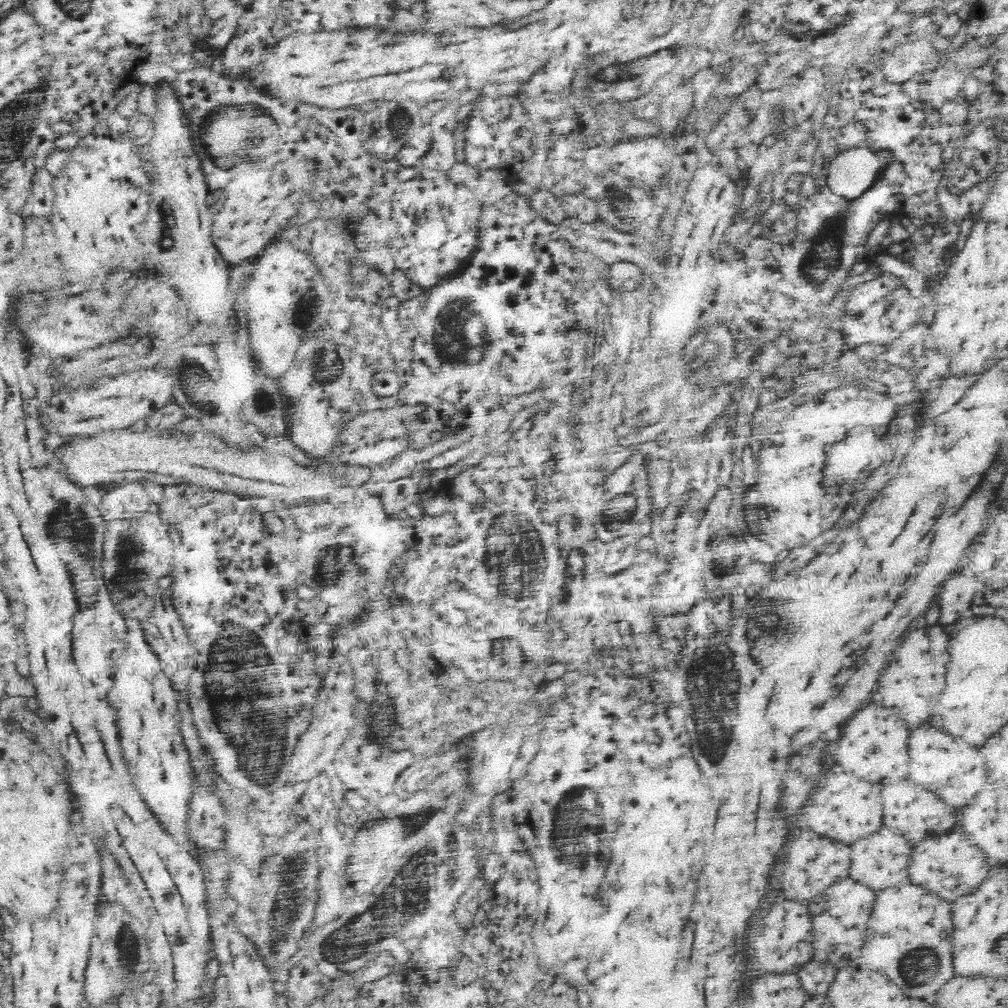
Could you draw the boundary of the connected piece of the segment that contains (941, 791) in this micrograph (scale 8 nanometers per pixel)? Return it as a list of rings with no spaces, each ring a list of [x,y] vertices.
[[[930,720],[910,728],[906,750],[908,758],[906,780],[924,787],[957,811],[990,786],[985,766],[982,766],[976,748],[972,748],[972,744],[969,744],[968,748],[962,746],[962,750],[958,748],[960,746],[954,744],[954,736],[946,734],[946,730],[936,728],[935,723]]]

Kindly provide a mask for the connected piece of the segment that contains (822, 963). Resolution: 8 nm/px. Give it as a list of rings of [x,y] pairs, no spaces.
[[[812,958],[796,972],[800,983],[808,991],[811,998],[826,996],[828,989],[835,980],[839,965],[832,964],[821,958]]]

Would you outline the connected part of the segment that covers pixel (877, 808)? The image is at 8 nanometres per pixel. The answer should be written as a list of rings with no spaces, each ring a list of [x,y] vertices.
[[[830,770],[826,772],[828,774],[822,780],[824,784],[817,785],[814,789],[816,792],[810,797],[810,806],[806,808],[806,812],[802,812],[806,814],[804,829],[849,846],[856,839],[868,836],[872,831],[883,827],[883,802],[879,788],[844,773]]]

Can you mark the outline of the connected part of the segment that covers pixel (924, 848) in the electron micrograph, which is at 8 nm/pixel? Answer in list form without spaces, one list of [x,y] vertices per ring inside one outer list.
[[[957,829],[936,837],[914,843],[908,865],[907,882],[934,891],[949,901],[955,901],[960,895],[972,890],[985,878],[990,862],[985,853],[975,846],[970,838]]]

